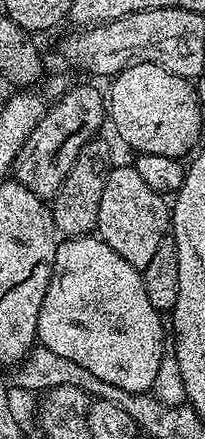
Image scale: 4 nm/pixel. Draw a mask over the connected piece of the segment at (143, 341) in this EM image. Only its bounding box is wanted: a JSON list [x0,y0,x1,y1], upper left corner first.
[35,235,164,392]

